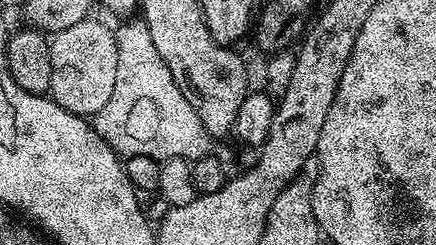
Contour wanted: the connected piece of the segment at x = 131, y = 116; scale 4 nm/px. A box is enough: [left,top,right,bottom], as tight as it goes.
[108,20,212,160]

